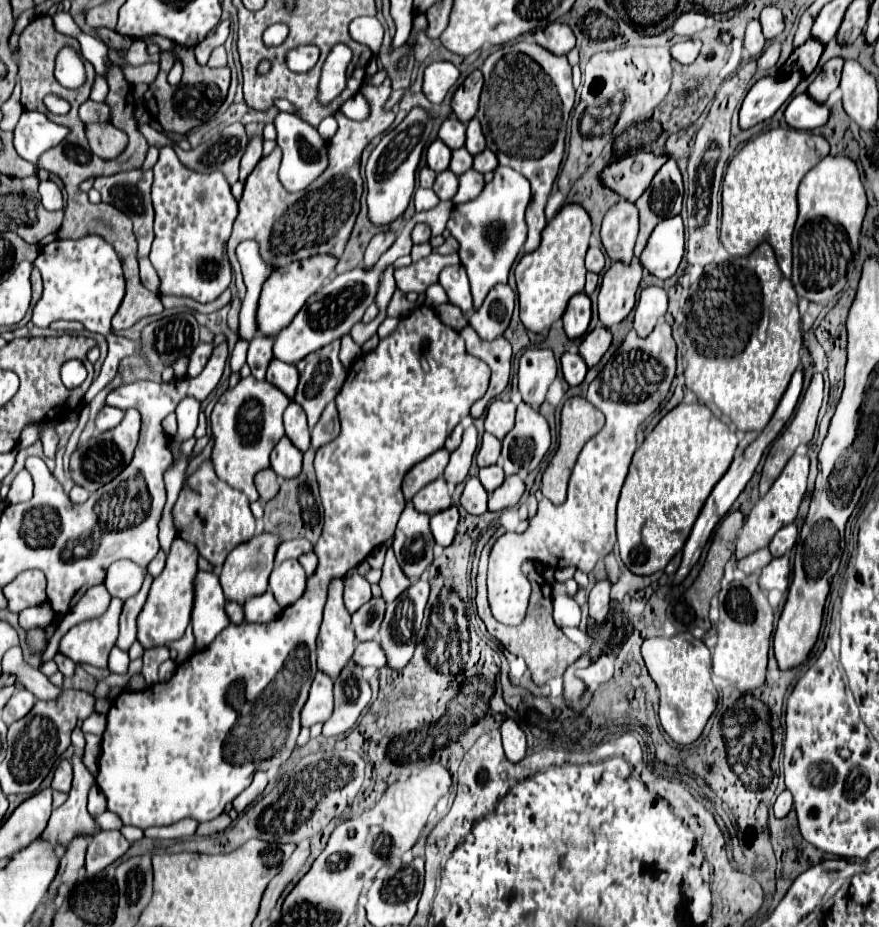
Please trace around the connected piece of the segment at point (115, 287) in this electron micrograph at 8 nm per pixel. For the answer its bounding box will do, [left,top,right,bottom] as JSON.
[33,235,141,403]

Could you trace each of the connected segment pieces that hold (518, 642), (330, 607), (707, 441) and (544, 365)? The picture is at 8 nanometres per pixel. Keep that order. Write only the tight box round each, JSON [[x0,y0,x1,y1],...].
[[475,543,581,685],[317,581,355,679],[617,403,737,575],[519,349,557,407]]

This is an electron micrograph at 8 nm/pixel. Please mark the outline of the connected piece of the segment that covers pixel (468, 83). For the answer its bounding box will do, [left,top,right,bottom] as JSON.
[451,71,483,123]

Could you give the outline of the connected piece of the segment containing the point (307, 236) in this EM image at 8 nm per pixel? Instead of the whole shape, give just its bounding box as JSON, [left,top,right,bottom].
[227,77,395,297]

